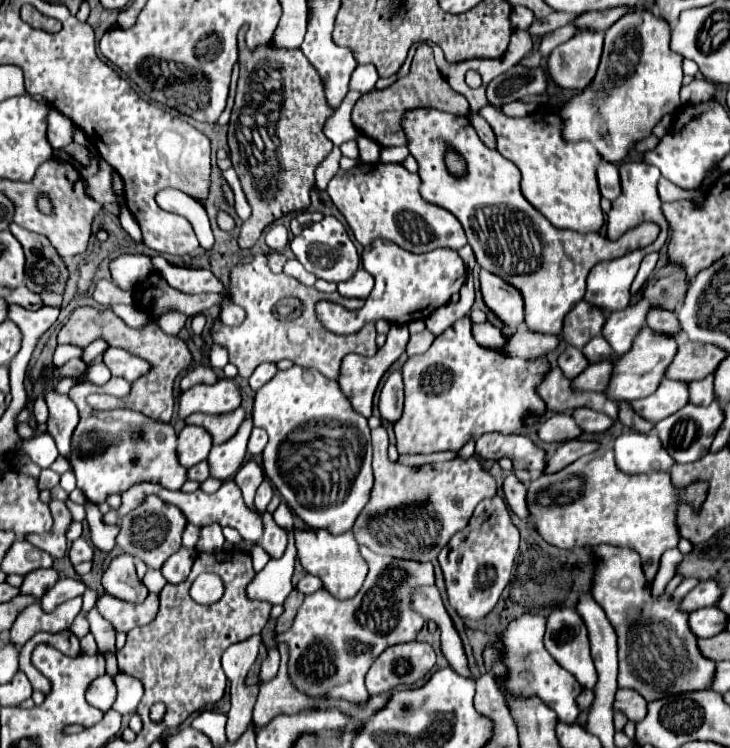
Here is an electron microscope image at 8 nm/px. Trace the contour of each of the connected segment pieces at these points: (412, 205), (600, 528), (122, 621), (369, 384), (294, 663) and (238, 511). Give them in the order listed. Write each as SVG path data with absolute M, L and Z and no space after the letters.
M357 164L347 172L341 170L329 182L327 194L361 246L381 238L415 254L431 252L439 246L449 246L453 250L463 248L467 238L459 220L451 212L425 202L419 194L419 184L419 176L411 174L401 164Z
M601 446L555 474L541 474L531 480L527 486L527 510L533 528L551 546L571 550L611 544L635 550L641 556L650 586L657 574L661 554L667 548L675 548L679 540L673 504L687 502L701 506L705 490L707 484L693 484L679 492L665 472L623 474L615 466L613 448Z
M149 592L147 600L143 604L129 604L123 600L117 600L109 594L99 596L99 600L95 602L95 608L99 610L99 614L111 622L111 626L115 628L115 632L129 632L135 626L143 626L149 624L159 608L159 598L157 594Z
M407 324L403 326L391 326L389 328L389 336L387 336L387 342L383 348L377 350L375 356L367 358L367 356L359 356L359 354L347 354L341 362L341 372L339 372L339 388L343 390L343 394L347 396L347 400L351 402L351 406L355 408L355 412L359 412L361 416L369 418L371 416L371 406L373 406L373 394L377 390L377 384L381 380L381 376L387 372L387 368L403 354L405 350L405 344L409 340L409 332L407 332Z
M361 546L361 556L365 558L365 562L369 566L369 574L367 574L367 580L365 580L365 584L357 596L353 596L351 600L335 600L323 588L311 596L305 596L293 626L275 638L277 644L287 644L287 648L289 648L287 674L289 674L293 686L301 694L307 694L313 698L341 698L341 700L353 702L357 706L367 704L369 694L365 690L363 678L365 678L371 662L387 646L415 640L415 636L419 634L419 630L425 624L425 620L409 608L409 588L433 584L435 582L433 564L431 562L419 564L419 562L397 560L391 556L381 556L381 554L371 552L367 546Z
M225 480L223 486L215 492L215 494L205 494L201 490L197 490L195 494L183 494L183 492L173 492L173 490L167 490L159 484L149 484L149 482L143 482L143 484L137 484L133 488L129 488L121 498L123 498L123 506L121 510L123 512L131 512L131 508L137 508L141 502L143 502L143 496L149 496L149 494L157 494L161 500L165 500L167 504L175 504L183 514L185 518L195 524L195 526L205 526L205 524L211 524L211 522L219 522L221 526L231 526L235 528L245 540L251 540L251 542L257 542L259 536L263 536L263 520L261 520L261 514L253 512L247 508L247 504L243 504L243 496L239 496L239 486L233 482L233 480Z

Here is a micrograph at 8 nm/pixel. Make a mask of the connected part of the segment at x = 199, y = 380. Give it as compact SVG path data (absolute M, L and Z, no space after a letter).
M201 366L201 368L193 368L189 370L183 380L181 380L181 392L185 392L187 388L195 386L195 384L215 384L219 380L219 376L215 374L213 368L209 366Z

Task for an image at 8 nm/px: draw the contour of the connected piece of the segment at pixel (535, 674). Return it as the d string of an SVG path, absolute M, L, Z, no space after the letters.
M523 614L507 624L507 628L499 634L503 648L497 648L491 640L483 648L483 662L487 672L491 672L493 664L503 662L507 664L507 694L515 696L539 696L551 710L559 716L559 722L571 724L577 722L581 710L577 704L577 696L583 692L575 676L563 670L557 660L543 648L543 632L545 632L545 618L537 614Z

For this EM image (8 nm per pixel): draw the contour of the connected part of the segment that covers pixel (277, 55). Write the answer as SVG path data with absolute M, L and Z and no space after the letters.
M247 26L239 30L239 84L237 96L233 106L233 122L231 130L235 128L237 116L279 116L277 124L277 154L281 172L265 174L261 180L255 180L253 174L237 174L243 186L243 192L251 204L251 218L243 222L239 232L239 246L251 248L261 232L275 222L279 216L289 212L307 210L311 204L311 190L315 188L315 168L325 160L331 152L333 144L323 134L323 124L334 113L325 98L325 88L321 76L309 64L309 60L295 48L275 48L275 46L261 46L257 50L247 50L245 36Z

